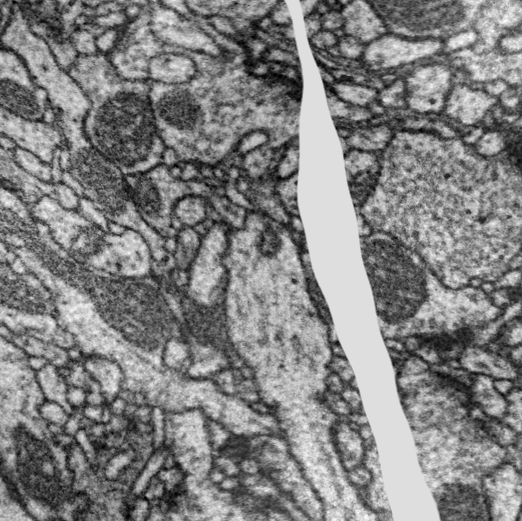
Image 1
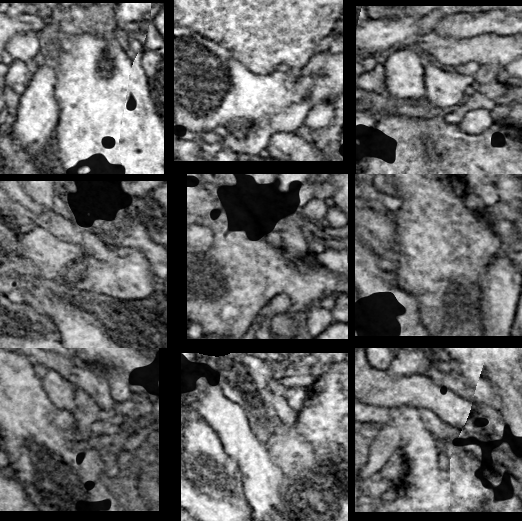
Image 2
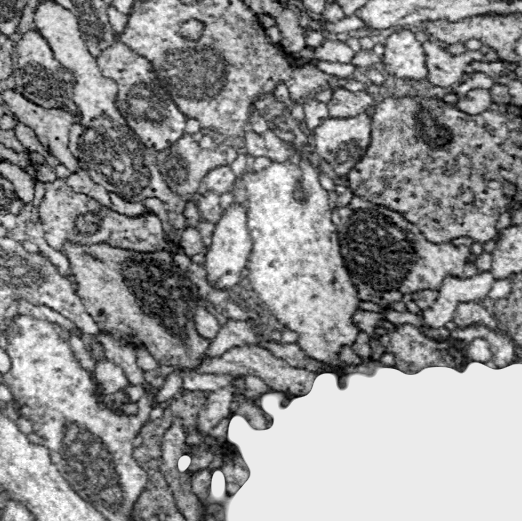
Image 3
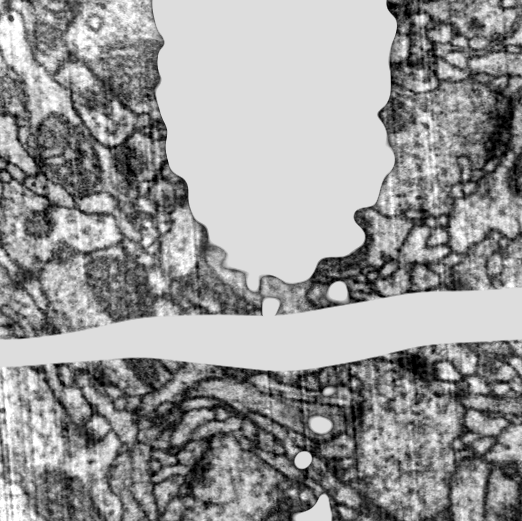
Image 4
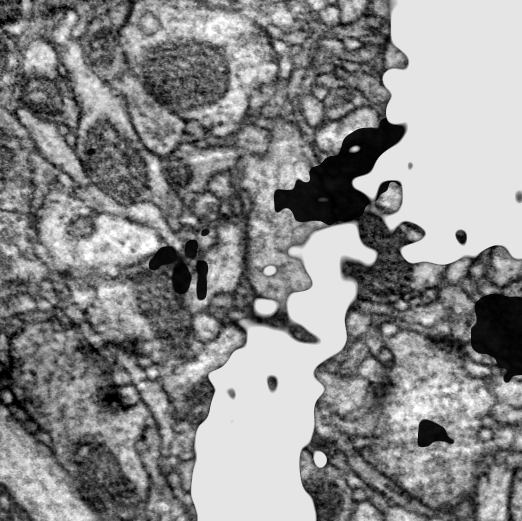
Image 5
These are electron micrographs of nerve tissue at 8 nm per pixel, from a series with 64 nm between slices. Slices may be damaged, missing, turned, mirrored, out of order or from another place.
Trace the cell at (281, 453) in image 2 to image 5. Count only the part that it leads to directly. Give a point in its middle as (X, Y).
(160, 131)

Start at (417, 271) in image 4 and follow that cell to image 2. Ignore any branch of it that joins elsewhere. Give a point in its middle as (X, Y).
(284, 146)

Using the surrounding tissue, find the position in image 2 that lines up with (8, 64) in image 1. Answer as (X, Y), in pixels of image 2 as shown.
(202, 432)

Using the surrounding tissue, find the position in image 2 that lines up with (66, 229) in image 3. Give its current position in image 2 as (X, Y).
(49, 278)

